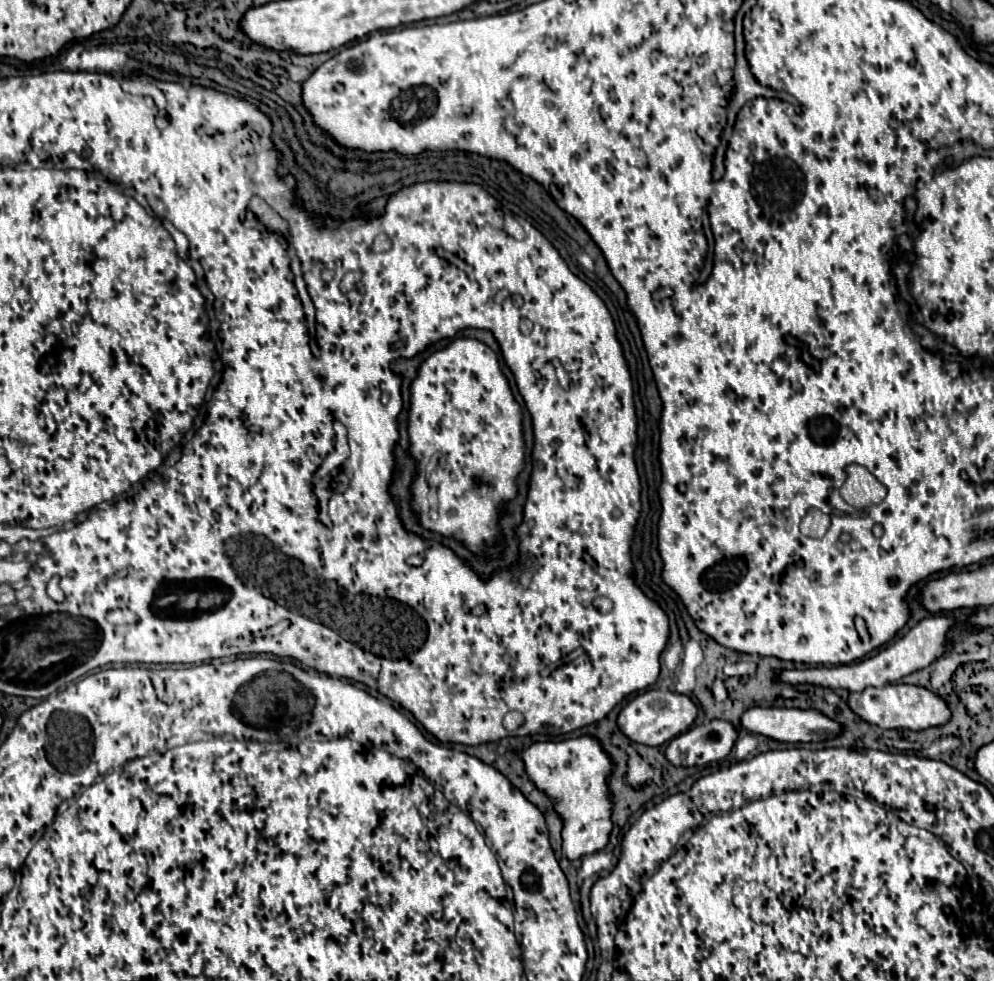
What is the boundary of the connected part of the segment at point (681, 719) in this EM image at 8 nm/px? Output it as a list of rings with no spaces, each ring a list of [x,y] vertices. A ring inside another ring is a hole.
[[[648,690],[638,694],[624,706],[624,710],[618,714],[618,726],[632,742],[646,746],[662,746],[664,742],[676,738],[680,732],[686,732],[694,724],[696,716],[696,704],[688,696],[670,690]]]

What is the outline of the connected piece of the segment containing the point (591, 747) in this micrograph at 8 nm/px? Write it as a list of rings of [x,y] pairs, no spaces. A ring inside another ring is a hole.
[[[584,734],[560,742],[532,742],[520,750],[520,758],[528,778],[554,802],[554,810],[562,820],[563,856],[572,861],[602,850],[612,832],[614,802],[606,780],[614,770],[614,762],[600,740]]]

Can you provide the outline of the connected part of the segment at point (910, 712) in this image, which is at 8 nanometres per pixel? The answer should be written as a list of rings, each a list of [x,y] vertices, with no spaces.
[[[886,684],[880,688],[866,688],[862,692],[850,692],[848,704],[860,718],[880,728],[926,730],[932,726],[944,726],[952,718],[950,706],[936,692],[908,684]]]

